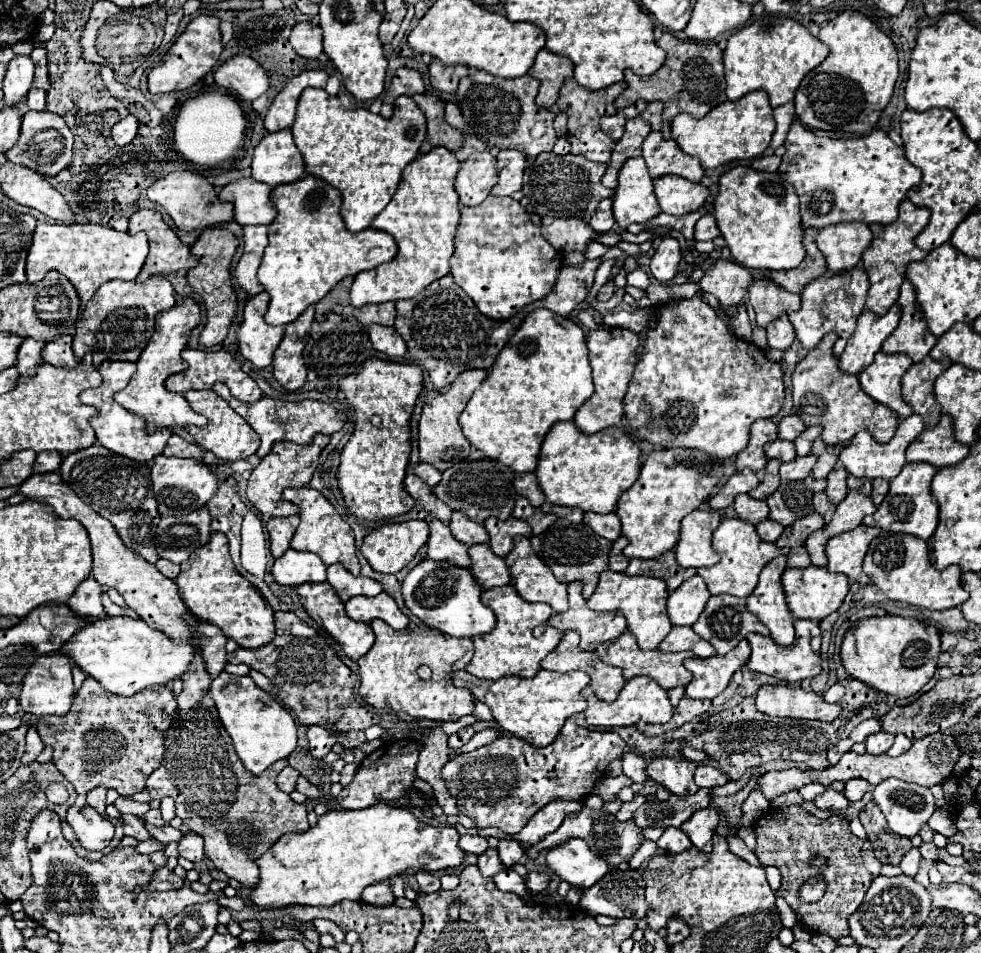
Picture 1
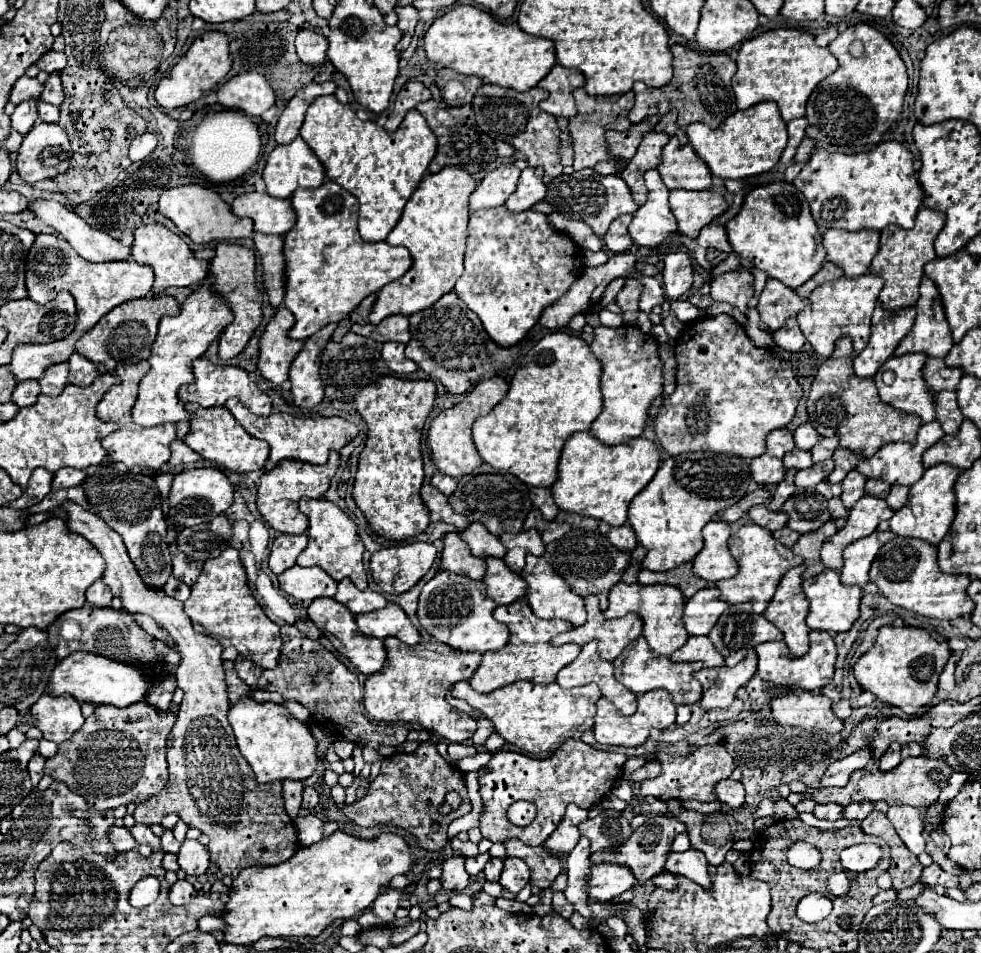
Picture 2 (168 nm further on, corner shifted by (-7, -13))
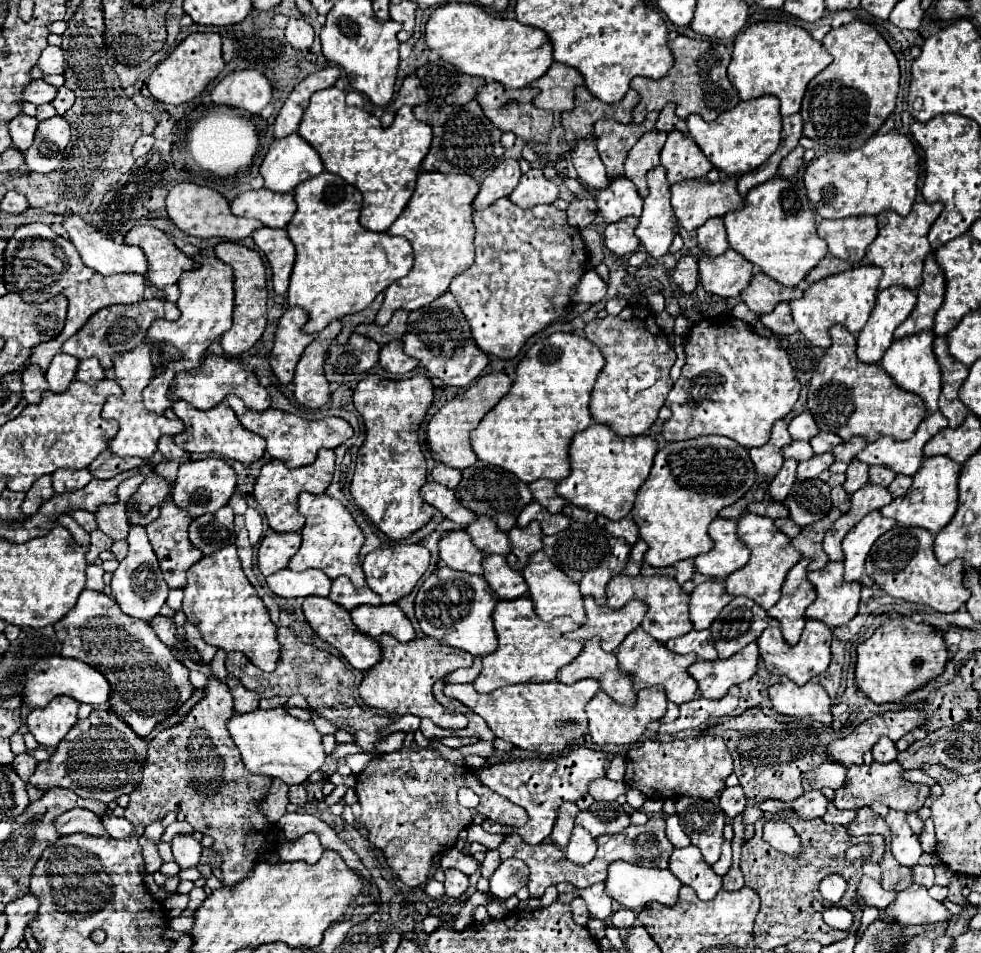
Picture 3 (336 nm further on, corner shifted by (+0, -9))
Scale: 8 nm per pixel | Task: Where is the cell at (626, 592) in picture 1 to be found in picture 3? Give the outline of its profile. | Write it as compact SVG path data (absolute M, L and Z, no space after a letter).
M623 573L615 575L615 579L611 579L607 585L607 605L611 609L621 609L631 599L639 599L649 605L641 627L661 643L669 641L671 637L681 637L693 629L693 623L689 619L689 593L685 593L681 585L671 577L629 577Z

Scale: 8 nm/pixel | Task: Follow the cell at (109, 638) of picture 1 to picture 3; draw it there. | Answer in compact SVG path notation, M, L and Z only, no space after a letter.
M67 657L41 659L35 665L31 665L25 671L25 675L27 675L27 681L23 685L21 697L23 697L23 703L31 709L47 707L49 701L59 695L69 695L79 703L89 703L89 705L97 707L97 705L107 703L107 695L111 693L107 679L103 679L103 675L99 675L99 671L91 669L87 663L79 663L79 661L67 659Z

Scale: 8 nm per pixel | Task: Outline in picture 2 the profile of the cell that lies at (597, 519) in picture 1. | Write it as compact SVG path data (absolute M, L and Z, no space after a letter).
M630 525L612 527L612 529L606 533L606 539L608 539L616 549L626 551L626 553L630 553L630 551L638 545L636 535L634 535L634 531L632 531L632 527L630 527Z

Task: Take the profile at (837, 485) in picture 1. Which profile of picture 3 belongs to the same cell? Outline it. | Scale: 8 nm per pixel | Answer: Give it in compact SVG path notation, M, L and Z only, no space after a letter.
M853 459L847 469L847 481L843 483L843 489L853 495L857 489L869 483L869 465L861 463L859 459Z

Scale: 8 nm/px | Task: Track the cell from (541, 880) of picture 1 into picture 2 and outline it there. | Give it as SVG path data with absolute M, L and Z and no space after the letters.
M554 891L552 909L554 909L558 915L562 915L564 919L568 919L568 917L574 913L574 905L568 903L568 899L562 895L562 891Z

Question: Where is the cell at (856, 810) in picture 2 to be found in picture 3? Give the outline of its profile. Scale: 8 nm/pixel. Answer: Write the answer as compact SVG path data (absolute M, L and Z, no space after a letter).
M833 803L827 805L827 813L823 815L823 821L831 825L849 825L853 819L855 819L855 811L841 811Z

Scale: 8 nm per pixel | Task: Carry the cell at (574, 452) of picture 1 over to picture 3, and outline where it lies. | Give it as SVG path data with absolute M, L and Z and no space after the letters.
M595 423L573 437L569 449L571 475L557 483L557 491L565 501L577 507L605 515L611 521L619 521L631 513L635 495L649 477L655 453L657 441L653 437L621 437L609 425Z

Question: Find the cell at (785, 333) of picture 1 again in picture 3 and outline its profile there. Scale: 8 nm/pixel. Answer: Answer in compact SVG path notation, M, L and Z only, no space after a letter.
M779 303L771 313L765 313L765 315L759 315L761 323L765 327L769 327L775 335L793 335L797 333L797 325L791 317L791 309L789 309L789 303Z

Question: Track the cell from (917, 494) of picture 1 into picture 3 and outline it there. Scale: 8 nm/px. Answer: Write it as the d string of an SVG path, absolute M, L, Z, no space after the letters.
M937 455L937 457L927 457L923 461L923 467L913 475L913 485L907 491L907 495L901 497L899 509L895 513L897 523L907 525L907 527L923 527L929 529L933 535L939 533L955 515L957 511L957 479L959 479L959 471L961 465L955 463L953 459L945 457L945 455Z

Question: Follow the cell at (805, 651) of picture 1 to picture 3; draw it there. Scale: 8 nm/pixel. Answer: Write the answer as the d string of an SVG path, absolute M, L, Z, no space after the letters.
M807 621L805 629L803 629L803 635L801 635L801 641L797 645L789 645L783 639L779 627L767 627L761 633L761 637L757 639L757 645L759 645L761 659L765 661L765 665L767 665L767 669L771 673L785 675L793 683L805 685L807 681L811 681L813 677L821 675L829 667L829 659L831 659L831 629L825 623L821 623L821 621Z

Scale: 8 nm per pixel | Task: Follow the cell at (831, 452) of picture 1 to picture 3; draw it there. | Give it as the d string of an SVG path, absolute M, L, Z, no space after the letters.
M853 437L851 441L837 445L837 447L833 449L833 453L835 453L835 463L833 463L833 467L831 467L829 471L833 471L833 473L843 473L843 471L849 467L849 463L857 457L857 453L859 453L865 445L867 445L867 439L865 439L865 437Z

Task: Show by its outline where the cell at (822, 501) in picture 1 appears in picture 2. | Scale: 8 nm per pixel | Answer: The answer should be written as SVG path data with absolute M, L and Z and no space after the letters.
M838 497L830 499L830 501L828 501L828 509L830 509L832 521L834 521L838 527L842 527L844 521L846 521L846 517L848 517L848 509L842 505L842 501L840 501Z

